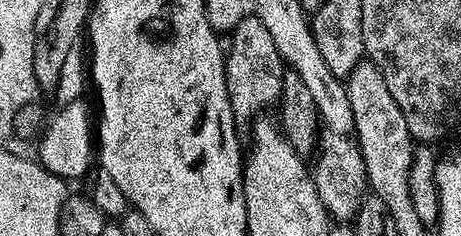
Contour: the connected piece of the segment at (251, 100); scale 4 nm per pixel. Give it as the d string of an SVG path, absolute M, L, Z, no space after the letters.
M255 16L245 18L233 30L235 45L229 48L227 61L227 89L231 105L235 111L236 121L254 121L266 104L280 103L283 95L283 74L285 65L277 50L277 42L273 42L273 34L265 30L265 22Z

